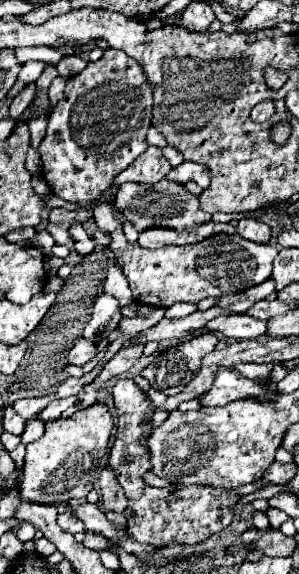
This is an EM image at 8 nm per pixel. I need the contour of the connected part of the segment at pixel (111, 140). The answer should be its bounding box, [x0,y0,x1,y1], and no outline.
[38,50,152,202]

